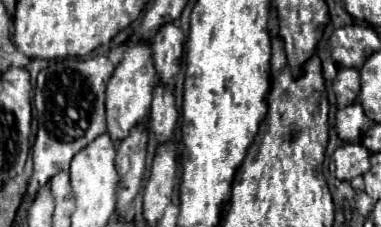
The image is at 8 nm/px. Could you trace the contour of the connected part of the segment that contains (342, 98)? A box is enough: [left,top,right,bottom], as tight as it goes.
[334,69,360,107]

